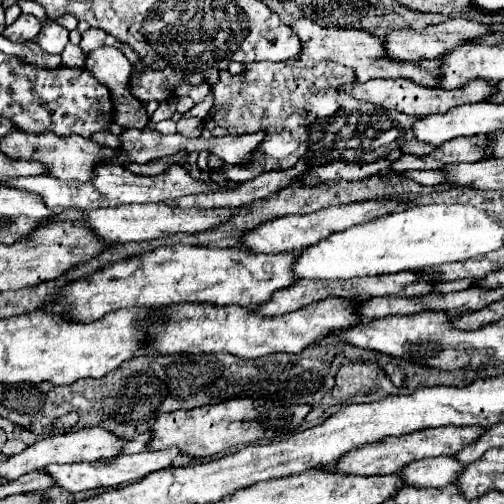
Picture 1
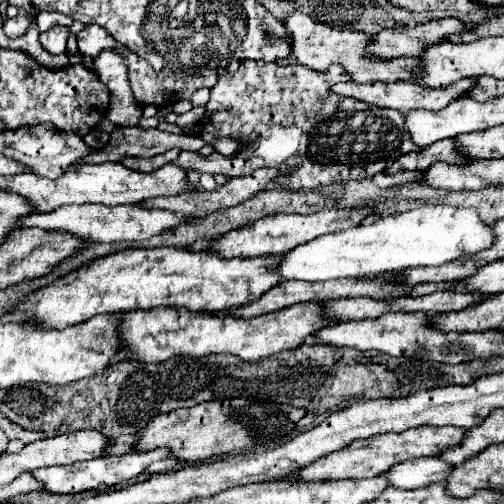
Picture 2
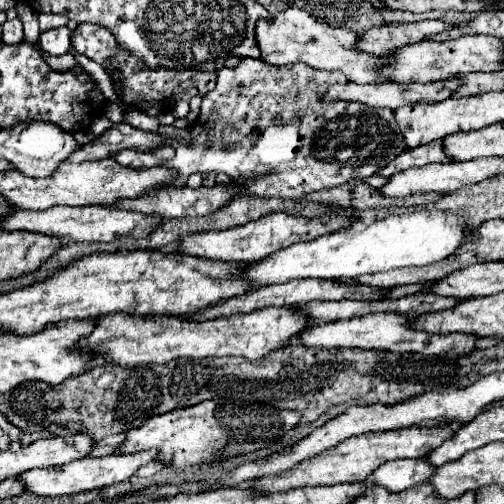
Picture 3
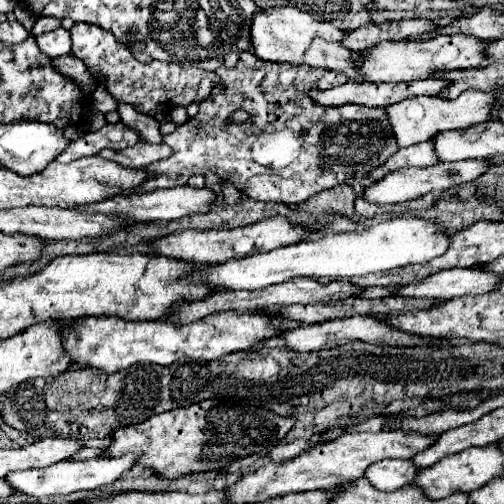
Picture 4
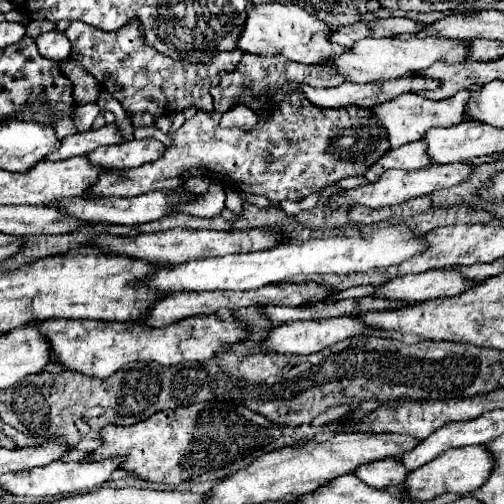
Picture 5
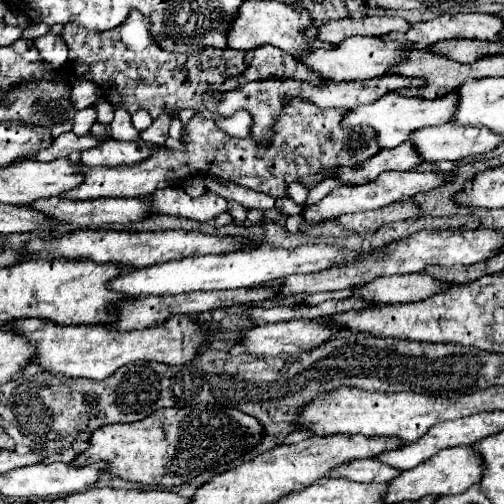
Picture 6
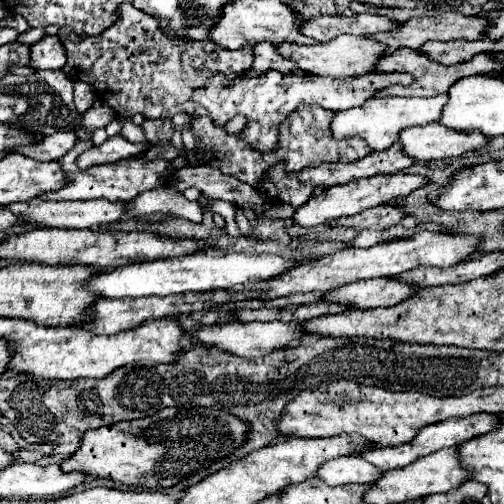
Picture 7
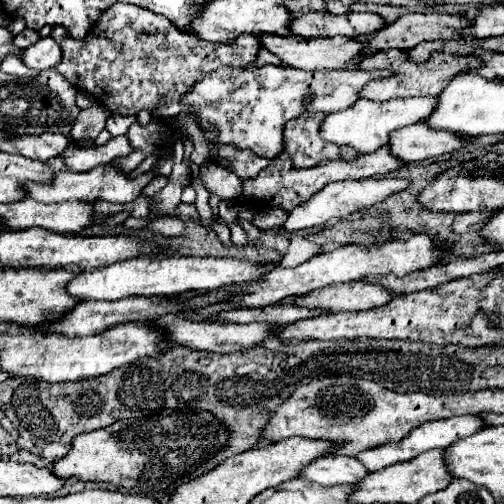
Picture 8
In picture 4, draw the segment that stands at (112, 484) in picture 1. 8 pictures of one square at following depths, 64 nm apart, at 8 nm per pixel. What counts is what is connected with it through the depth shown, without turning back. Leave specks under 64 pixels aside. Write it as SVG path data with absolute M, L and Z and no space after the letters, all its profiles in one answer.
M140 452L136 454L124 454L120 458L112 456L100 456L92 460L66 460L60 464L52 464L48 468L36 468L36 470L24 470L24 472L12 472L6 476L6 482L22 494L44 498L44 496L60 496L60 494L70 494L78 490L96 490L100 486L116 482L124 472L128 472L136 460L140 458Z

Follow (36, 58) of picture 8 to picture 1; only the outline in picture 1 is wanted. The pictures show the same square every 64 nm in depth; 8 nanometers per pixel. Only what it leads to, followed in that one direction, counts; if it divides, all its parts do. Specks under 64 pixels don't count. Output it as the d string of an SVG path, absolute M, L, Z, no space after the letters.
M48 22L40 30L40 36L36 38L36 42L40 44L40 48L44 52L60 54L64 50L64 46L68 44L68 30L64 26L60 26L58 22Z

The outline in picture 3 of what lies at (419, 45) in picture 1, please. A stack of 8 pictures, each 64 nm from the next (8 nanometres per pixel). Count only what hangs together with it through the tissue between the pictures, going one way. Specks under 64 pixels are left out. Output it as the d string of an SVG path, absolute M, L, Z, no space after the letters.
M424 20L414 24L386 24L362 34L358 40L360 44L358 50L364 50L376 56L388 56L396 48L422 42L434 34L444 32L446 28L452 28L452 26L446 26L442 20Z

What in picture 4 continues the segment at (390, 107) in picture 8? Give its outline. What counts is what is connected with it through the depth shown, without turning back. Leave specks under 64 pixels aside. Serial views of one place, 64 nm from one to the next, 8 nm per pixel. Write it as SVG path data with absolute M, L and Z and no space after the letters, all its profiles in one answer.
M466 90L456 100L420 96L420 98L402 100L394 106L388 106L386 112L394 128L398 146L412 146L418 142L432 140L436 134L446 132L446 130L464 130L464 128L492 120L492 94L480 92L480 90Z

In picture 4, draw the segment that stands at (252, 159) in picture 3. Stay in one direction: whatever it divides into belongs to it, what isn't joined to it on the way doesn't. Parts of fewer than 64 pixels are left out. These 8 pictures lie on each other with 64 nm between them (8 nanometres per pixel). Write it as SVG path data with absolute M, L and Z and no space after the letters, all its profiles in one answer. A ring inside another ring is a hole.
M242 52L234 68L220 68L216 70L216 74L220 76L220 82L212 88L212 94L208 96L208 100L200 102L198 114L186 124L178 126L172 134L164 136L164 142L174 150L174 154L166 160L160 160L148 166L148 170L154 172L154 176L148 178L140 186L138 192L184 186L192 174L204 174L206 170L212 170L220 179L232 180L236 188L248 198L262 200L262 202L298 204L326 188L340 186L348 178L368 176L368 172L384 164L384 160L388 160L388 156L392 156L398 150L398 144L396 144L396 138L392 136L392 126L388 124L388 114L384 108L368 108L368 106L358 106L358 104L324 108L310 98L308 94L310 90L326 90L348 81L344 79L346 77L342 73L304 64L272 64L272 62L260 60L254 54ZM238 108L246 110L250 116L242 124L232 122L232 114ZM344 122L348 122L348 146L340 146L334 142L334 132Z

